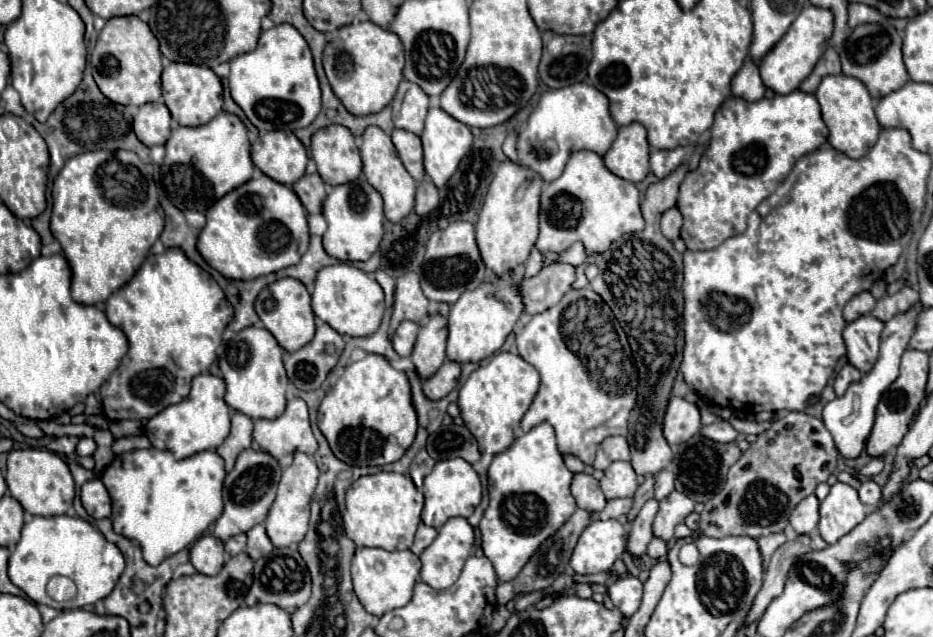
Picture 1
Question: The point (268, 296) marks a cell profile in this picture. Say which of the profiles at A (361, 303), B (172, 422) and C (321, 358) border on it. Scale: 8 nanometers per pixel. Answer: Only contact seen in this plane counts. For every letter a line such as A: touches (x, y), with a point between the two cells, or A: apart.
A: touches (311, 306)
B: apart
C: touches (305, 344)

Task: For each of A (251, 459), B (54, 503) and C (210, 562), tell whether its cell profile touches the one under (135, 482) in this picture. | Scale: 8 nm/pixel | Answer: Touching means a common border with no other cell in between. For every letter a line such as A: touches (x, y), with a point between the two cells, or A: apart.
A: touches (222, 501)
B: apart
C: touches (198, 537)

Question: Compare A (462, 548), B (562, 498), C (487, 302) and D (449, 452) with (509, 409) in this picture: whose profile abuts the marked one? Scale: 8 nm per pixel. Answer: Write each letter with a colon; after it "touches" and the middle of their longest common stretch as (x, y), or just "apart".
A: apart
B: touches (508, 447)
C: touches (489, 358)
D: touches (474, 438)

